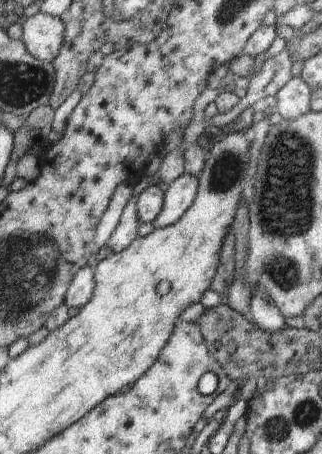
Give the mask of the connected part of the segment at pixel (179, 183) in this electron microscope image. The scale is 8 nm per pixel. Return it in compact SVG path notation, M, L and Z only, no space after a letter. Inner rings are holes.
M182 174L165 191L162 211L154 219L154 229L162 229L176 223L192 205L198 189L198 177Z

